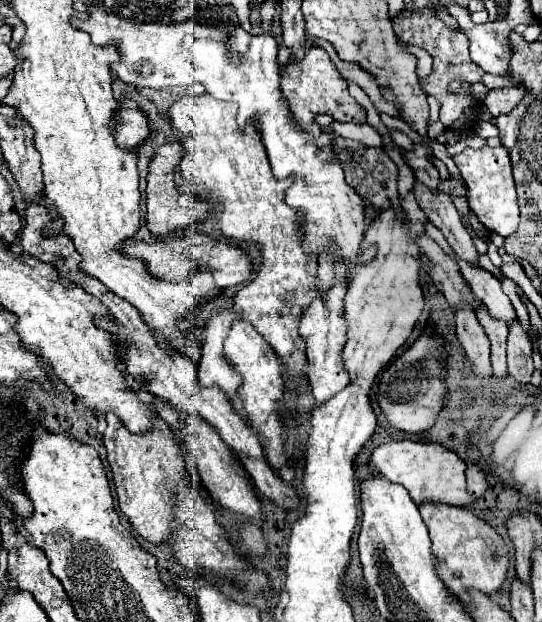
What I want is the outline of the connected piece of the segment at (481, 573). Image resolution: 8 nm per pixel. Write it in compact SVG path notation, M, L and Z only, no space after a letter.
M431 504L419 508L423 522L429 528L429 536L433 542L433 554L439 564L439 576L447 582L447 586L457 594L457 598L471 606L469 590L479 590L485 596L493 596L501 590L507 568L509 568L509 548L505 540L483 520L471 514L465 508L453 508L447 504Z

